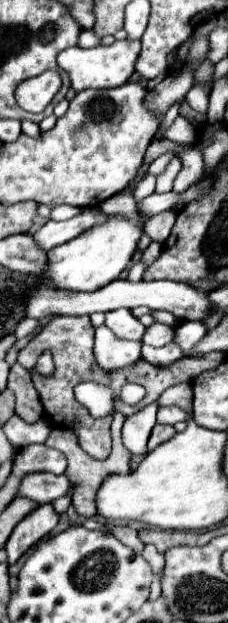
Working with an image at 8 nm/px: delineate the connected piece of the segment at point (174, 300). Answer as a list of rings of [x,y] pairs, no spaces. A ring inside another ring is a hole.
[[[116,278],[104,288],[96,292],[84,292],[84,294],[68,294],[64,290],[52,290],[42,286],[42,288],[36,288],[32,292],[32,298],[28,300],[28,316],[38,320],[46,316],[60,316],[60,314],[88,316],[94,312],[110,312],[118,308],[136,308],[136,306],[146,306],[150,310],[166,310],[180,320],[200,320],[204,318],[204,314],[208,314],[208,294],[192,290],[184,282],[172,282],[172,280],[130,282],[128,278]]]

